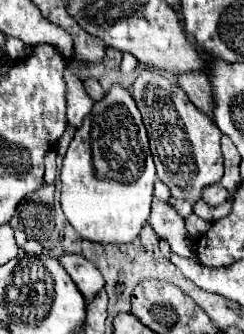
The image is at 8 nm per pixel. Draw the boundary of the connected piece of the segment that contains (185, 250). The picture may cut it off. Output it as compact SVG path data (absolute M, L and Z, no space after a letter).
M153 199L153 209L149 217L149 225L155 233L171 245L171 251L181 257L195 257L193 239L185 229L185 219L177 213L177 209L169 203Z

